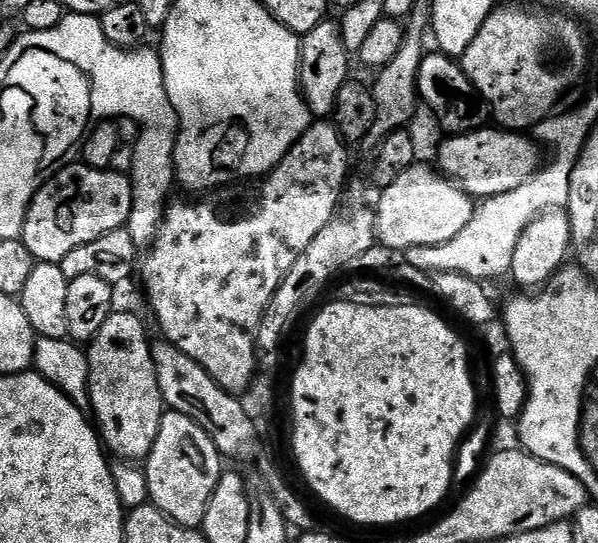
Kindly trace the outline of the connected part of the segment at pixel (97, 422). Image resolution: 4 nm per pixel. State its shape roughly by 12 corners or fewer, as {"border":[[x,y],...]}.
{"border":[[112,313],[87,350],[94,425],[131,464],[165,413],[144,319]]}

